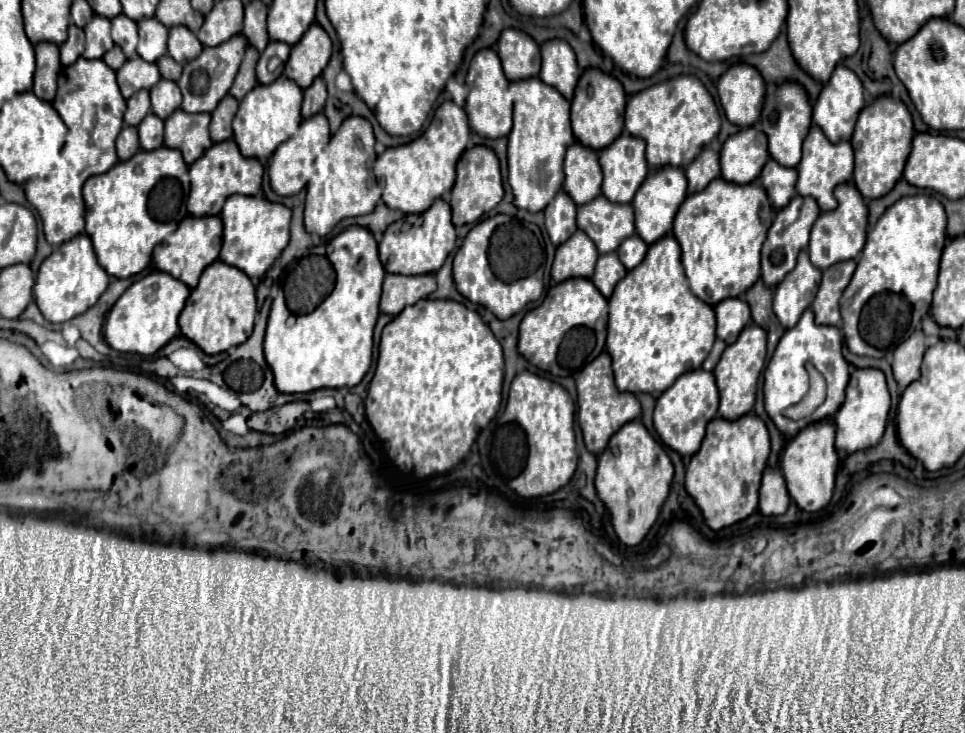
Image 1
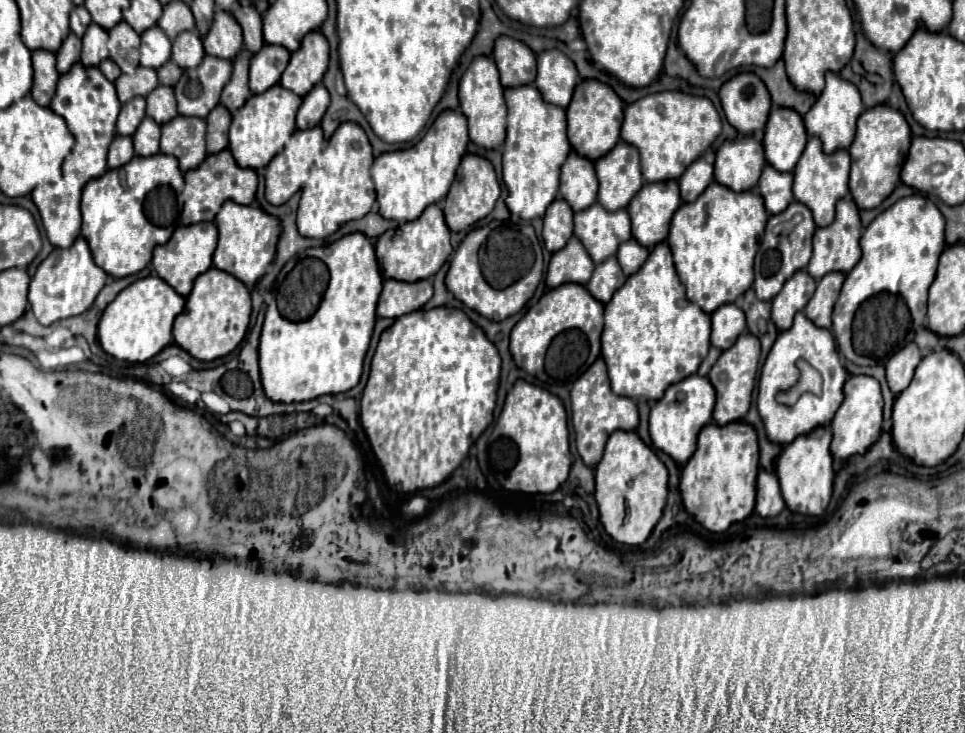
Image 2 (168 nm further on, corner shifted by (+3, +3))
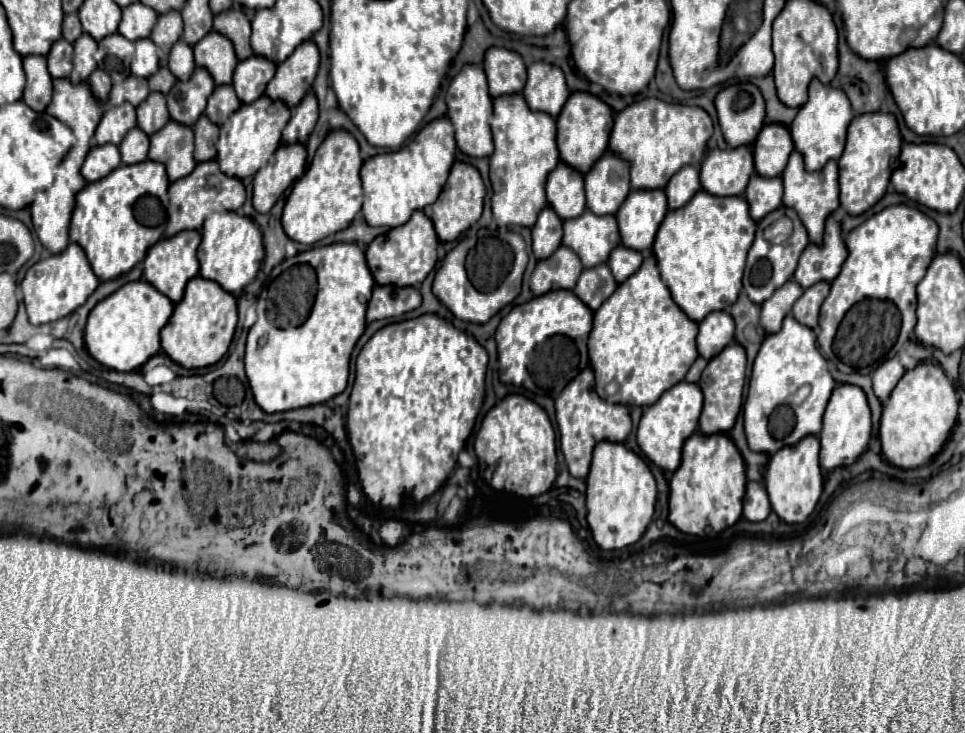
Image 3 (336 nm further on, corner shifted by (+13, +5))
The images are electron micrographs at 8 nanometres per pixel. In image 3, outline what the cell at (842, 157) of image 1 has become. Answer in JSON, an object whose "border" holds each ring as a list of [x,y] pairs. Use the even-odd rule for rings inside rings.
{"border":[[[795,150],[789,156],[789,162],[781,174],[783,178],[783,204],[793,208],[801,222],[805,224],[807,232],[809,232],[809,240],[815,244],[821,244],[823,238],[823,224],[827,214],[835,212],[839,208],[839,182],[837,182],[837,162],[829,160],[821,170],[817,172],[807,172],[805,164],[803,164],[803,156]]]}

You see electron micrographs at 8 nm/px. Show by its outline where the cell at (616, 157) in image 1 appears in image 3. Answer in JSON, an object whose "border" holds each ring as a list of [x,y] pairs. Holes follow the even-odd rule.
{"border":[[[607,150],[585,174],[587,208],[599,216],[615,214],[631,190],[629,162]]]}

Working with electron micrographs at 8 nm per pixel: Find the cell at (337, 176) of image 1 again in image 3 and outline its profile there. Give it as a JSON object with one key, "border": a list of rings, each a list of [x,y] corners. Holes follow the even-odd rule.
{"border":[[[343,128],[331,130],[323,144],[317,148],[311,166],[295,182],[287,198],[281,218],[285,234],[295,242],[315,244],[325,236],[347,228],[363,204],[363,190],[359,178],[361,164],[363,160],[359,156],[357,140]]]}

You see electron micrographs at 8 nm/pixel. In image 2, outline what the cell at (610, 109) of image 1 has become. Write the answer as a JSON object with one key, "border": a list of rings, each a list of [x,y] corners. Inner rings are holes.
{"border":[[[583,80],[577,86],[573,100],[567,108],[567,134],[573,150],[577,154],[585,154],[585,158],[595,162],[619,142],[621,124],[623,124],[623,100],[607,84],[601,84],[597,80]]]}

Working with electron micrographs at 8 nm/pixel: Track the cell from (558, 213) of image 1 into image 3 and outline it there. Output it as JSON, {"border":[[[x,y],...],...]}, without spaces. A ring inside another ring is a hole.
{"border":[[[545,206],[543,212],[539,212],[539,218],[533,226],[533,254],[537,260],[543,260],[559,248],[563,236],[563,220],[555,216],[555,210],[551,206]]]}

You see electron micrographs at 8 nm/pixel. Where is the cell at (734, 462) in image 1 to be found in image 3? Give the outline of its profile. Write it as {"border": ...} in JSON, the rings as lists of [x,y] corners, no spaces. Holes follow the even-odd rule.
{"border":[[[695,432],[683,444],[683,460],[669,486],[669,522],[681,532],[695,536],[713,536],[733,526],[741,516],[745,494],[745,462],[729,434]]]}

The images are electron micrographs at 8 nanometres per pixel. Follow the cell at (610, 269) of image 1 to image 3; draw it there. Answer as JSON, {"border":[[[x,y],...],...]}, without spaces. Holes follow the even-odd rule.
{"border":[[[599,264],[595,268],[585,268],[583,276],[579,278],[575,286],[575,294],[591,308],[597,310],[617,288],[615,278],[611,276],[611,270],[607,264]]]}

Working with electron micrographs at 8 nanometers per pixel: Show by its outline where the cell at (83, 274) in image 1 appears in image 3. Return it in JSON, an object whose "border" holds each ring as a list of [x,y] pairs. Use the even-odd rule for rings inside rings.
{"border":[[[71,242],[63,252],[53,254],[47,260],[39,260],[27,270],[21,282],[21,292],[23,292],[23,302],[27,308],[29,322],[45,324],[45,322],[53,322],[75,312],[79,306],[85,304],[85,300],[91,296],[97,284],[99,284],[99,278],[91,270],[83,248]]]}

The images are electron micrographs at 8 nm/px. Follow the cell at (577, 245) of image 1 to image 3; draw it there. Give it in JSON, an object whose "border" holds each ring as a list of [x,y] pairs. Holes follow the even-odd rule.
{"border":[[[559,246],[547,260],[539,260],[537,268],[531,276],[531,290],[535,296],[541,296],[549,290],[573,290],[579,276],[583,272],[583,264],[575,252],[567,246]]]}

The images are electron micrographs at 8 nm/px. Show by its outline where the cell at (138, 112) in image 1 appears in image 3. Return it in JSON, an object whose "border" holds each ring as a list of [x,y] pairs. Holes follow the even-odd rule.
{"border":[[[121,104],[121,106],[109,106],[97,126],[95,142],[97,144],[119,144],[123,136],[135,128],[135,106],[133,104]]]}

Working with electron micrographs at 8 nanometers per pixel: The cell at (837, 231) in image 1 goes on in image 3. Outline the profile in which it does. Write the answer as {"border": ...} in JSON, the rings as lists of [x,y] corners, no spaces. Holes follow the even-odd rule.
{"border":[[[831,214],[825,222],[823,244],[819,246],[811,242],[803,250],[799,266],[795,270],[795,282],[799,282],[803,288],[809,288],[819,280],[831,282],[839,274],[845,258],[847,258],[847,248],[841,234],[841,222],[837,222],[835,214]]]}

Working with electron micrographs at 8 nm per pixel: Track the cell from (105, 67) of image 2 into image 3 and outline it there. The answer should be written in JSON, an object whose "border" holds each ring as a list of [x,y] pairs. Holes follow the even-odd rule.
{"border":[[[95,70],[95,72],[91,74],[89,86],[91,86],[93,94],[95,94],[99,100],[107,102],[107,96],[109,96],[109,90],[111,90],[111,78],[107,76],[107,72],[103,72],[103,70]]]}

